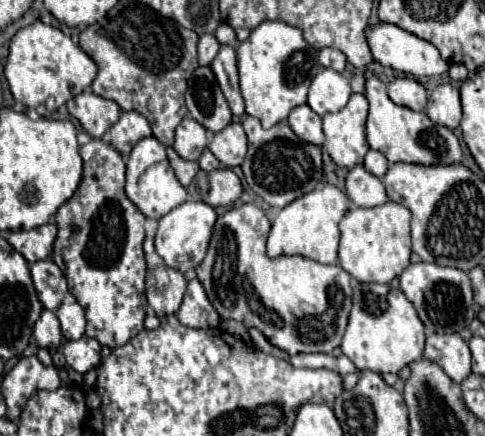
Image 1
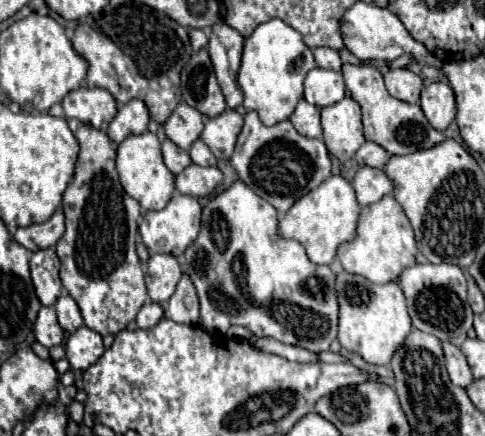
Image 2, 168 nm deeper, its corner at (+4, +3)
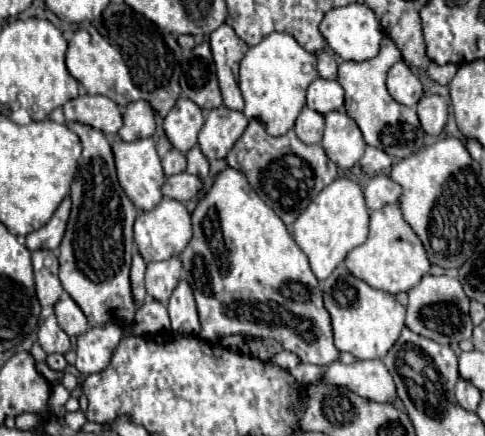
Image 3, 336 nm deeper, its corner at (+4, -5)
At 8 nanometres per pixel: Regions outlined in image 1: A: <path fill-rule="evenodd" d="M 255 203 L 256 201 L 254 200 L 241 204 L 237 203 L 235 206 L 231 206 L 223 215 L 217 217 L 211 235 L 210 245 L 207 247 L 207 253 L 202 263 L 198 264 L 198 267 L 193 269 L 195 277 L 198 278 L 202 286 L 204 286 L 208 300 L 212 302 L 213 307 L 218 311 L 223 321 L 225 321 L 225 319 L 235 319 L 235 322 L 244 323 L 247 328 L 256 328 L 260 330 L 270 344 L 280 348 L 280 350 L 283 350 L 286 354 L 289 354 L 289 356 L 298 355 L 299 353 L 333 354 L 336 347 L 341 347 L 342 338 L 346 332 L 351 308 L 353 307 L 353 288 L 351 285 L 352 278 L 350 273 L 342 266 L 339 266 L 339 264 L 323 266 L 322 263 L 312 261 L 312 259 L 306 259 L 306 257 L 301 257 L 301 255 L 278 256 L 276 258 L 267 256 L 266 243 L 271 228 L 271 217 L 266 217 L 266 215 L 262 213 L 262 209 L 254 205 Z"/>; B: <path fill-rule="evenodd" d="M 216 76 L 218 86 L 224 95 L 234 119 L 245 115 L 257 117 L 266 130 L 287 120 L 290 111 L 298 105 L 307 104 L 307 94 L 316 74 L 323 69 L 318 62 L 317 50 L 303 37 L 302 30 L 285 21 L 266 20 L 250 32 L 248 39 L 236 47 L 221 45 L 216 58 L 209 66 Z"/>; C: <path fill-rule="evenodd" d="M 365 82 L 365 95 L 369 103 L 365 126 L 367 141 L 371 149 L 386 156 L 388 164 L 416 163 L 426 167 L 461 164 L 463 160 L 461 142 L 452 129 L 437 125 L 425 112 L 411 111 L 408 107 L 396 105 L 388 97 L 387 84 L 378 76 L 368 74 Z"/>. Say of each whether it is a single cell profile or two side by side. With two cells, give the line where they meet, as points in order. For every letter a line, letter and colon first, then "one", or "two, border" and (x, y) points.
A: one
B: two, border (235, 47), (238, 87), (243, 98), (244, 112), (246, 114)
C: one

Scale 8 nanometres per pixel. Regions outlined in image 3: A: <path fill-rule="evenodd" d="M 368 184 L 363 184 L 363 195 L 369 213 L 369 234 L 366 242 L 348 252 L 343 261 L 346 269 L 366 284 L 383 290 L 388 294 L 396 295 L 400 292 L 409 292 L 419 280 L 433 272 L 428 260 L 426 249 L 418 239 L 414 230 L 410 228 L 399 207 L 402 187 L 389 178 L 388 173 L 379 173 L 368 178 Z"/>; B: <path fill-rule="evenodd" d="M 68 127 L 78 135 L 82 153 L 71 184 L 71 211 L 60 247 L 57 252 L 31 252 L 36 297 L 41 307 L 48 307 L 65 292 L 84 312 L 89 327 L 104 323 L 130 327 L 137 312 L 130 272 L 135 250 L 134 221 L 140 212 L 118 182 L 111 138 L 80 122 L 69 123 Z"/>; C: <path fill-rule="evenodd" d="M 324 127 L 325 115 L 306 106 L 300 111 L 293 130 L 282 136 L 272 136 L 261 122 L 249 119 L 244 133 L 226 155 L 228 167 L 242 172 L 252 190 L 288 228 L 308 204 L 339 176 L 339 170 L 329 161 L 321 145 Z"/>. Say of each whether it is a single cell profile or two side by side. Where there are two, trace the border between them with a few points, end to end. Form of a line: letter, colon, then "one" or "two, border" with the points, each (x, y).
A: two, border (398, 203), (386, 203), (370, 212)
B: two, border (57, 252), (59, 282), (64, 291)
C: two, border (292, 131), (305, 143), (320, 143)

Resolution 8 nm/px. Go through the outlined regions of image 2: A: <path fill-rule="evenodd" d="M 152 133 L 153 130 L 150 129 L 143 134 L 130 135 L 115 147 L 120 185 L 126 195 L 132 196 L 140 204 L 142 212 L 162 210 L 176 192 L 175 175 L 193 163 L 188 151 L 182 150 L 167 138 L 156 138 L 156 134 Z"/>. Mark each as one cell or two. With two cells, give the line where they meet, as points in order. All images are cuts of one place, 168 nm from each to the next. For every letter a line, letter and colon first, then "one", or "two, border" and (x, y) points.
A: two, border (161, 140), (160, 150), (163, 163), (174, 175)

